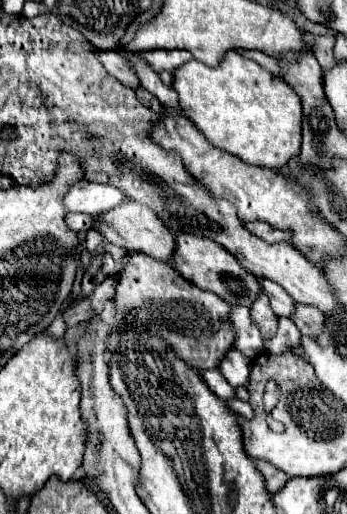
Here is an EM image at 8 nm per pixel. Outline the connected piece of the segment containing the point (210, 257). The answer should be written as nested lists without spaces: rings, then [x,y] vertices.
[[[180,234],[176,236],[176,250],[174,250],[174,266],[178,272],[184,274],[188,282],[202,290],[210,290],[218,294],[220,298],[228,298],[232,306],[250,306],[258,294],[262,292],[260,280],[248,272],[228,250],[224,250],[218,242],[212,242],[210,238],[204,236],[194,236],[194,234]]]

